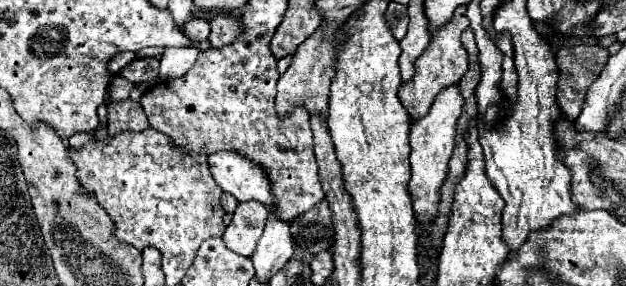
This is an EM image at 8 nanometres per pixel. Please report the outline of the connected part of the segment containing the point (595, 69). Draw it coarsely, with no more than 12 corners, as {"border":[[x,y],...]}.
{"border":[[598,45],[556,53],[558,105],[578,117],[608,61]]}

